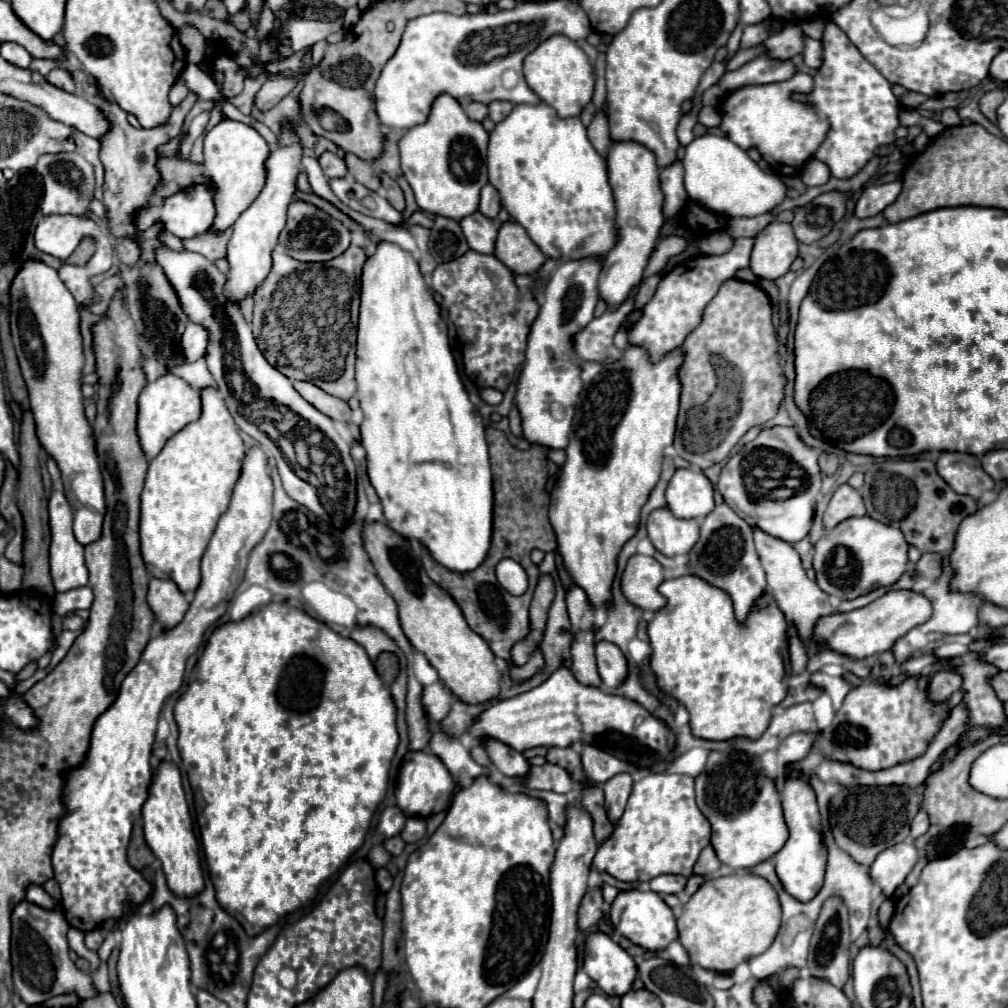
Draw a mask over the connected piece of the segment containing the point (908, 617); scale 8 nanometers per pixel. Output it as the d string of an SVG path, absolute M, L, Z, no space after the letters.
M891 590L859 610L835 612L819 618L813 628L813 642L833 652L845 654L853 660L863 660L867 656L891 650L897 638L905 636L911 628L923 624L929 616L931 616L931 604L925 596L909 590Z

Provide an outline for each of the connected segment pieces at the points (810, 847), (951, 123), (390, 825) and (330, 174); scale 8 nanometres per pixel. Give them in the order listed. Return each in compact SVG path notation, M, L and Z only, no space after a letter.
M789 774L781 790L781 798L783 798L785 822L789 828L789 838L785 846L773 856L775 870L785 892L799 902L807 902L807 900L813 900L819 888L823 886L823 874L825 874L825 862L827 862L827 850L821 842L821 820L819 820L819 810L815 802L815 792L811 790L809 782L797 778L797 774Z
M948 108L942 111L941 122L945 127L955 127L962 123L957 111L952 108Z
M391 806L391 808L385 808L379 816L379 824L377 824L377 834L383 836L385 840L387 838L393 838L401 832L405 824L405 814L397 808L397 806Z
M325 152L319 158L319 164L321 164L321 168L323 168L323 172L325 172L327 178L345 178L347 176L347 164L337 154Z

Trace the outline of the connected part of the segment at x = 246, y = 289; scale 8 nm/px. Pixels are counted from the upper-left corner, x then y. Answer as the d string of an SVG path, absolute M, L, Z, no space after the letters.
M287 126L283 134L279 136L279 146L271 150L271 156L267 158L267 184L255 198L255 202L237 218L233 224L233 236L227 244L227 262L229 262L229 274L227 284L223 286L223 296L227 300L239 304L245 298L251 298L255 294L255 288L263 284L267 278L267 272L271 272L271 254L277 246L279 232L285 228L285 214L287 206L297 190L297 174L301 170L301 156L303 148L299 146L297 134Z

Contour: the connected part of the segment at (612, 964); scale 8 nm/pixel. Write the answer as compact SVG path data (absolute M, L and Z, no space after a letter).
M591 932L585 940L583 970L609 996L623 996L637 976L633 958L605 932Z

